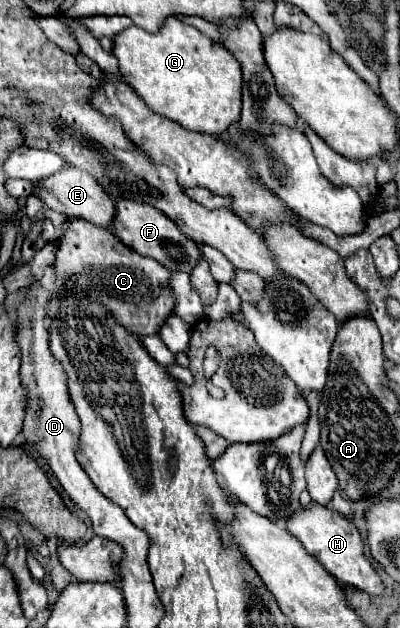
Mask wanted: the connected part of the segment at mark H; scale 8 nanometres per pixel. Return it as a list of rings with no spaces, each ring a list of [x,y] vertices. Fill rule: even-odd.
[[[310,504],[308,510],[298,510],[296,514],[292,514],[288,518],[288,530],[342,584],[364,590],[372,596],[378,596],[384,592],[384,582],[382,582],[380,574],[376,572],[376,568],[372,566],[372,562],[366,558],[364,540],[350,518],[342,516],[340,512],[336,512],[332,508],[322,508],[320,504]]]

